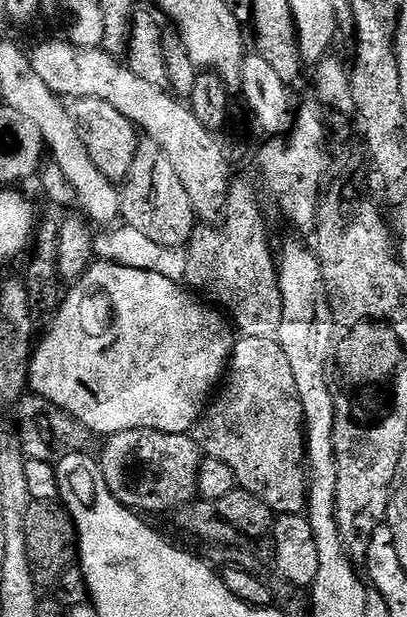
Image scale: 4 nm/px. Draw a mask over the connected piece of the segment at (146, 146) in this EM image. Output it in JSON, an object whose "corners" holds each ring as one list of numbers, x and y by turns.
{"corners":[[149,139,139,140,131,171,125,177,120,192,121,220,125,225,136,227,136,231,152,239,152,243,160,243,160,247,182,249,190,244,196,228,192,199,188,199,188,191,184,191,184,186,180,184,168,155,164,155,156,143]]}

